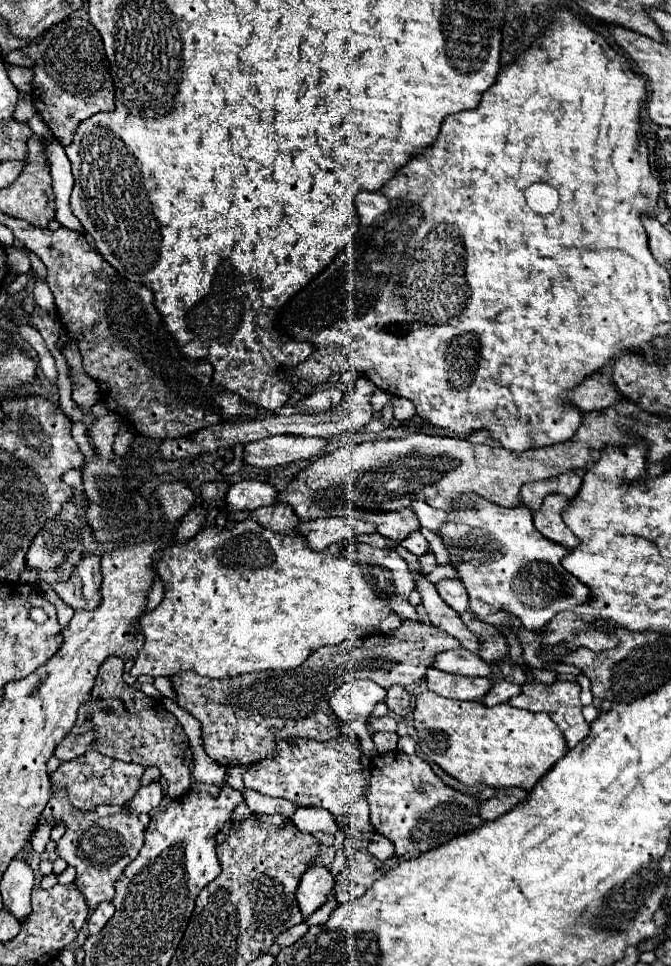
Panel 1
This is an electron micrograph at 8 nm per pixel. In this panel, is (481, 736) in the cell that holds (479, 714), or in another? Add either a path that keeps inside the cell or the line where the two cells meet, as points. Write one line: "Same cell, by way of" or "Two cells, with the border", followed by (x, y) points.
Same cell, by way of (473, 728)

